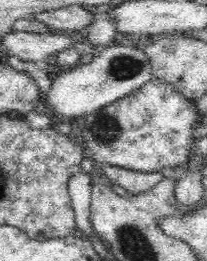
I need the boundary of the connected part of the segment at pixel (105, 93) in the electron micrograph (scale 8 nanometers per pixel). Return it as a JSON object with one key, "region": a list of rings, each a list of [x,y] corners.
{"region":[[[108,45],[96,51],[90,63],[73,66],[65,69],[61,76],[54,76],[49,92],[42,95],[42,99],[45,100],[46,111],[50,115],[82,120],[88,114],[98,112],[118,99],[134,93],[152,78],[152,64],[144,47]]]}

